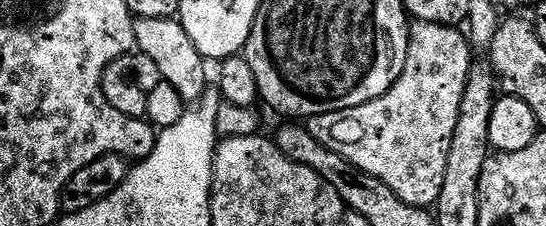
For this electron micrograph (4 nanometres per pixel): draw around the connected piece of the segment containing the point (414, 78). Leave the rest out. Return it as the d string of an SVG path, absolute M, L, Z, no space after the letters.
M414 20L409 26L407 63L399 79L383 96L341 113L324 113L307 121L309 134L323 143L323 147L335 151L335 155L351 163L361 173L379 179L403 203L416 209L436 206L443 191L443 179L447 175L451 139L459 123L469 69L475 60L475 54L469 50L468 39L460 32L460 28L451 25Z

